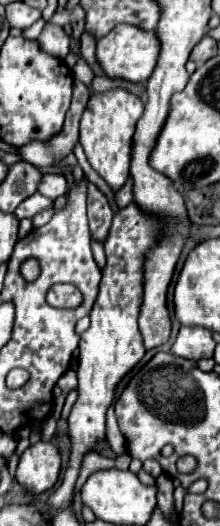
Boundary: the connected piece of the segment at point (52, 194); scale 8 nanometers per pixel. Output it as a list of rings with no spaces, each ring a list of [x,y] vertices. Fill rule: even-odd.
[[[46,173],[38,185],[38,191],[48,197],[48,199],[56,199],[60,195],[64,195],[68,189],[68,183],[66,183],[66,177],[60,175],[60,173]]]

